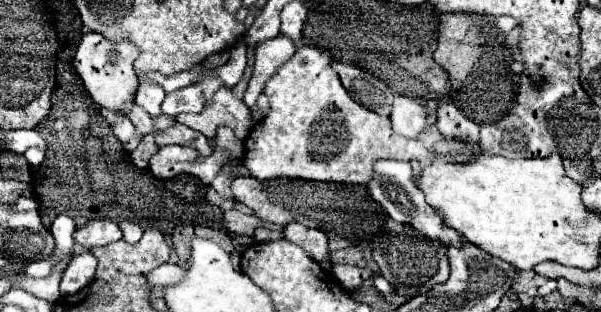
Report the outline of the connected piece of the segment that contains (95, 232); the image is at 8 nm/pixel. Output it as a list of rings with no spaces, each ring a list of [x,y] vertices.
[[[92,219],[84,227],[78,227],[74,231],[74,239],[76,239],[76,243],[92,249],[92,247],[100,247],[100,245],[108,245],[108,243],[120,241],[122,239],[122,231],[110,219]]]

